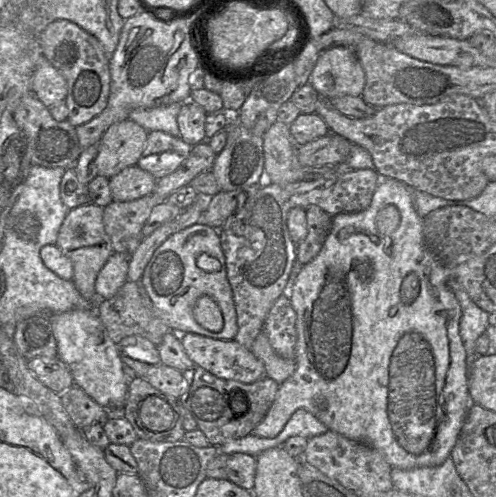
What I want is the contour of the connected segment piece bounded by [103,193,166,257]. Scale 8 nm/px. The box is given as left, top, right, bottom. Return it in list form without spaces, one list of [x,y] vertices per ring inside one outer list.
[[[151,193],[133,201],[113,201],[103,208],[103,224],[114,253],[130,257],[135,252],[152,209],[164,201]]]

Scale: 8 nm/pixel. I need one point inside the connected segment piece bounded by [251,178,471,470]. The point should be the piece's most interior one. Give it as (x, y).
(379, 359)

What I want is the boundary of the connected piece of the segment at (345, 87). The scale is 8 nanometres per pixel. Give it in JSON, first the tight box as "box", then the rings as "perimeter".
{"box":[308,45,365,98],"perimeter":[[[339,45],[319,56],[308,83],[322,98],[358,97],[365,86],[365,72],[354,50]]]}

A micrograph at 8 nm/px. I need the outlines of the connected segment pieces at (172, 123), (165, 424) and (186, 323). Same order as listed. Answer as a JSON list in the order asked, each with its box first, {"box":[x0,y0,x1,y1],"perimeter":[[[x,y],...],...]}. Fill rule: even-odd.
[{"box":[128,103,183,137],"perimeter":[[[173,103],[151,109],[134,109],[128,119],[147,131],[163,131],[174,137],[181,137],[177,117],[183,103]]]},{"box":[138,396,174,432],"perimeter":[[[147,396],[143,400],[138,417],[146,428],[153,432],[167,431],[174,426],[174,411],[171,405],[157,396]]]},{"box":[140,223,238,340],"perimeter":[[[196,223],[169,236],[153,253],[140,283],[159,317],[171,331],[178,334],[195,333],[220,340],[235,338],[238,330],[237,315],[218,229]],[[203,295],[213,298],[222,312],[224,324],[219,332],[203,328],[193,317],[193,306]]]}]

